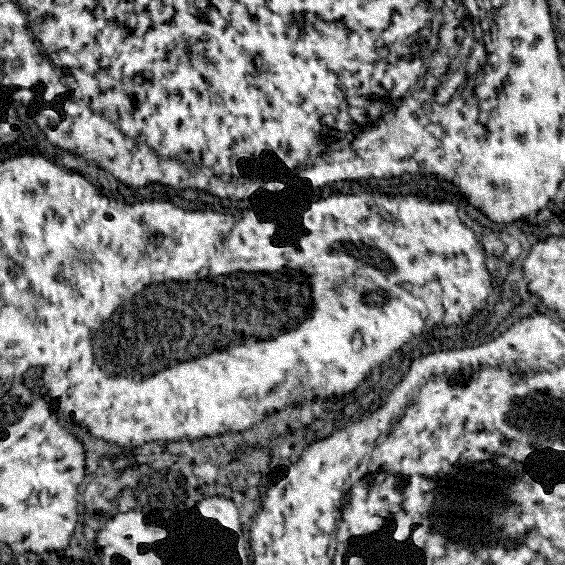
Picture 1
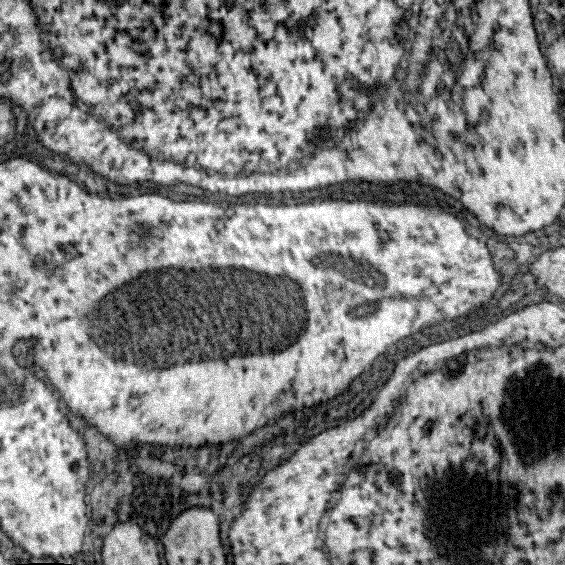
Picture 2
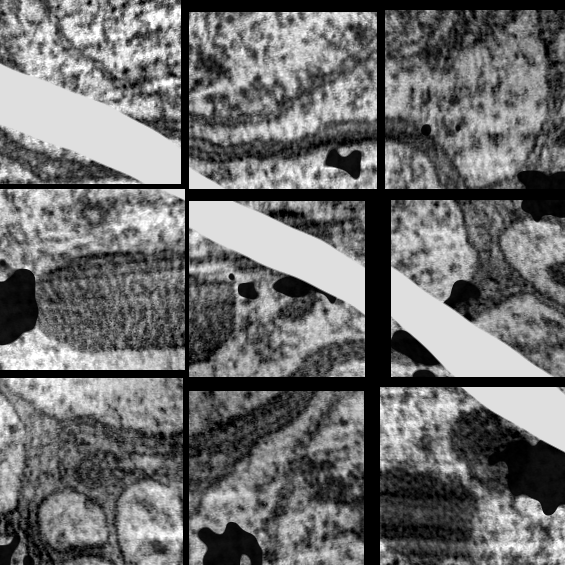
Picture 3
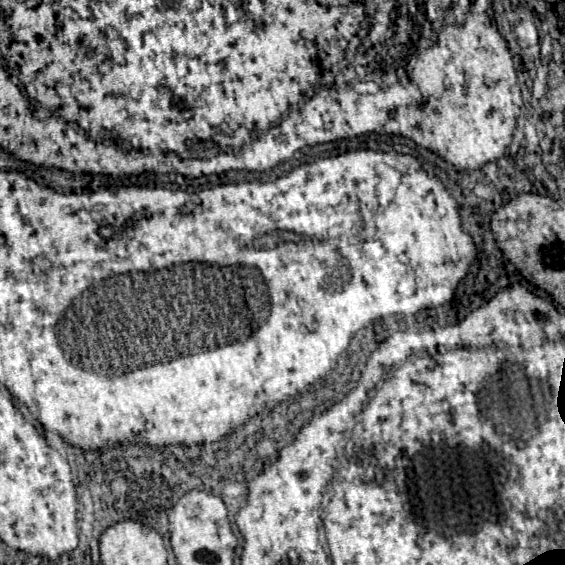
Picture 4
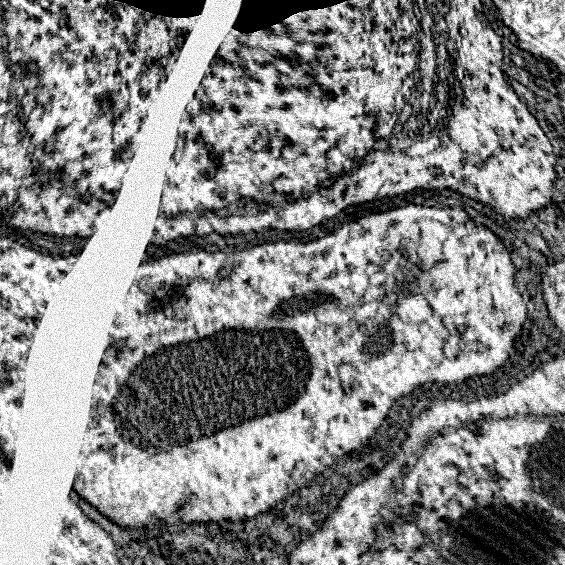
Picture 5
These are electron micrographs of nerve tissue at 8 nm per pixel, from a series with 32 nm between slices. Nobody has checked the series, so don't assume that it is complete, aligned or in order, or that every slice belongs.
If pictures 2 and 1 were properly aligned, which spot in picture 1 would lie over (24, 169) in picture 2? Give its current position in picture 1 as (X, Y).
(36, 163)

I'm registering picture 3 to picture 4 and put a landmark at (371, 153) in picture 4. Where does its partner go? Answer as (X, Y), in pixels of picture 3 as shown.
(396, 140)

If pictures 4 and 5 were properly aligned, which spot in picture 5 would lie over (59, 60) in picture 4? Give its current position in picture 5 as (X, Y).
(77, 121)

